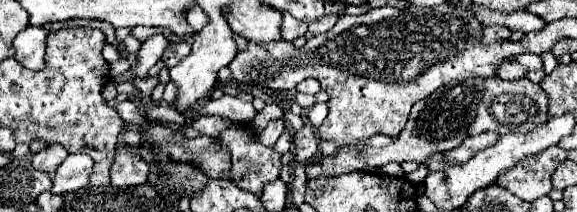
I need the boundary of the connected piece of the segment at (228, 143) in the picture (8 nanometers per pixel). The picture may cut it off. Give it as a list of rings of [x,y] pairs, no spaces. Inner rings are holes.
[[[234,123],[230,129],[226,129],[220,137],[218,137],[220,145],[228,147],[230,153],[232,153],[232,173],[230,173],[230,179],[236,181],[236,185],[240,185],[240,189],[246,189],[246,191],[252,191],[254,195],[262,195],[262,187],[264,183],[268,181],[274,181],[280,177],[280,169],[282,169],[282,163],[280,163],[280,153],[276,153],[274,149],[270,147],[264,147],[260,145],[258,141],[254,141],[254,131],[250,125],[246,123]]]

